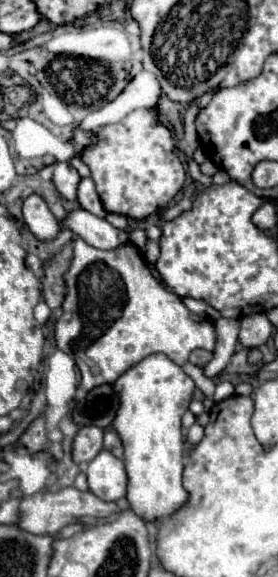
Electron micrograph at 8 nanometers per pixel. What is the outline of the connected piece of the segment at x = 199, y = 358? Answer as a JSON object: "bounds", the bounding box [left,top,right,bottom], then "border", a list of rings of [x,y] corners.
{"bounds":[188,350,212,368],"border":[[[194,350],[192,354],[190,354],[190,358],[188,358],[192,364],[196,364],[196,366],[200,366],[200,368],[204,368],[210,360],[212,360],[212,352],[208,352],[208,350]]]}

